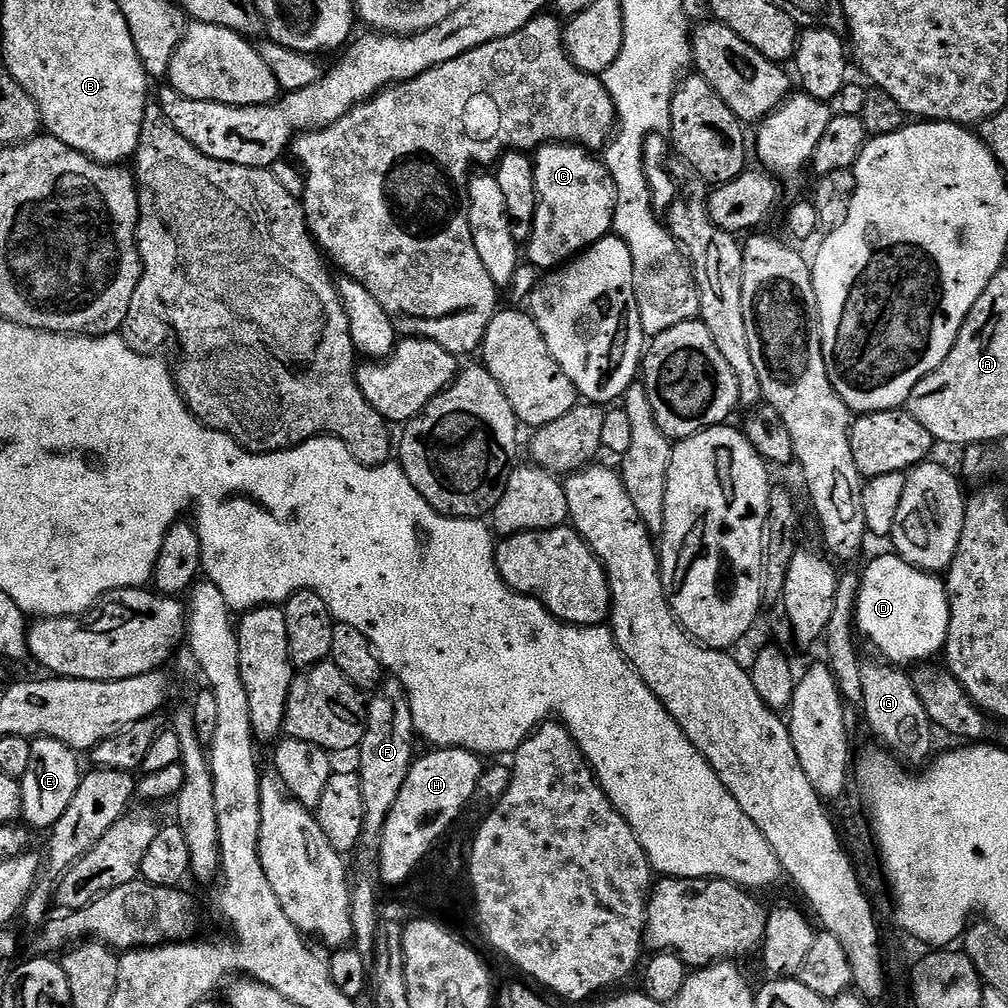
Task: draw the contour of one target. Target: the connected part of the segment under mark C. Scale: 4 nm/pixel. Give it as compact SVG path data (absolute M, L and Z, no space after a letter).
M544 144L534 152L536 173L536 213L532 219L532 233L526 247L527 263L541 270L555 270L567 265L568 261L579 256L585 248L601 240L613 231L612 223L616 213L616 187L610 170L599 155L578 144Z

